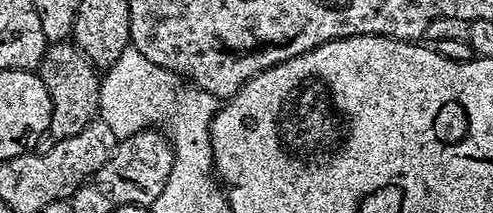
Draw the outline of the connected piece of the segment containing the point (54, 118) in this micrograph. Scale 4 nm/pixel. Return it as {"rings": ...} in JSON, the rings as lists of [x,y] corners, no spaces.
{"rings":[[[69,40],[54,42],[46,49],[39,73],[51,96],[51,124],[37,142],[36,153],[42,154],[55,148],[59,140],[67,140],[67,136],[76,136],[83,132],[83,128],[87,128],[87,124],[98,117],[102,75],[93,62],[87,60],[83,51]]]}

